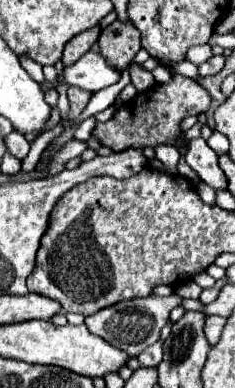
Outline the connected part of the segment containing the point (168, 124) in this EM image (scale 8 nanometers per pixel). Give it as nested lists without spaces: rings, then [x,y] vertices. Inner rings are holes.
[[[173,75],[171,83],[165,85],[155,85],[149,91],[139,93],[135,99],[125,103],[121,109],[117,109],[115,117],[107,123],[97,123],[93,135],[101,139],[103,145],[115,149],[115,151],[125,151],[129,147],[153,147],[155,143],[175,143],[179,131],[179,123],[187,115],[201,115],[209,109],[211,105],[211,95],[207,89],[183,75]]]

